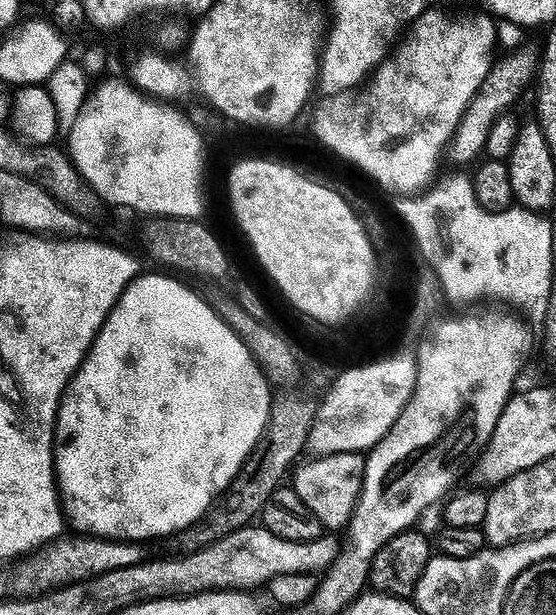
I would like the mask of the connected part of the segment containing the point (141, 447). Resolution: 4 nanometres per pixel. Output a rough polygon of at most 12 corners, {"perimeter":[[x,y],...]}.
{"perimeter":[[140,274],[55,419],[66,518],[198,523],[271,416],[238,333]]}

